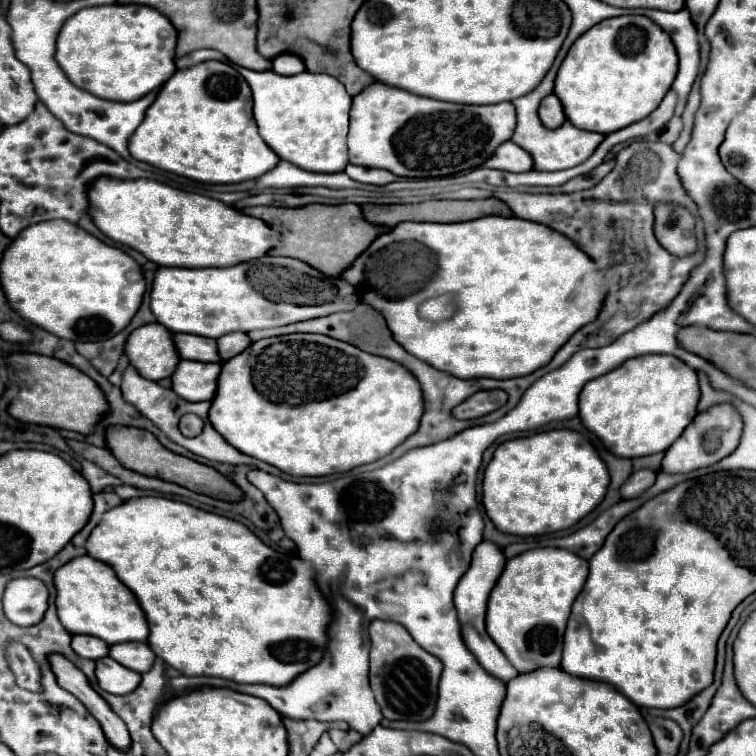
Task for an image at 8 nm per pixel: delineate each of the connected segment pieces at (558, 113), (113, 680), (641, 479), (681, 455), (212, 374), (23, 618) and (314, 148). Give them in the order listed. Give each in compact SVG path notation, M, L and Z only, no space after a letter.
M549 94L543 98L543 102L539 106L539 118L541 118L541 122L545 122L547 128L559 128L565 122L563 104L555 94Z
M99 658L97 660L97 680L99 686L111 694L129 694L133 692L139 682L141 682L141 674L133 672L125 666L121 666L119 662L115 662L113 658Z
M641 468L641 470L633 472L633 474L627 478L627 482L621 486L621 496L623 496L623 500L641 496L649 486L653 486L655 476L657 476L657 472L655 472L655 470L649 470L649 468Z
M715 404L695 416L695 420L685 428L685 432L679 436L677 442L665 452L661 470L663 472L691 472L703 466L711 466L719 462L721 458L729 456L741 440L741 414L731 404Z
M181 360L173 380L173 390L185 398L187 402L203 402L213 400L217 392L217 378L221 372L221 364L207 362L189 362Z
M15 578L3 594L5 616L17 626L33 626L41 622L49 606L49 594L41 594L39 578Z
M237 68L253 90L253 114L261 138L279 154L299 168L311 172L343 172L347 160L347 130L351 96L345 86L329 74L301 72L297 76L281 76L273 70L255 72Z

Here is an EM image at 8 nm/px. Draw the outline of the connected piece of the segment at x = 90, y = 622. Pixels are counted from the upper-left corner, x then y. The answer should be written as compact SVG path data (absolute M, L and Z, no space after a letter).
M79 556L55 572L57 614L71 634L89 634L105 640L109 646L119 642L145 642L149 626L135 594L115 576L109 564L91 556Z

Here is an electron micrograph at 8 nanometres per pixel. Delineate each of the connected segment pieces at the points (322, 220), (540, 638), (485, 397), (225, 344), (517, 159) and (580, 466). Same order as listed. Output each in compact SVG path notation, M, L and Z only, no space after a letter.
M309 204L301 208L277 208L277 206L255 206L243 210L249 216L261 218L269 226L281 230L281 242L269 254L273 256L293 256L309 266L321 270L327 276L341 276L355 258L369 248L369 244L383 232L389 232L389 226L377 226L363 218L363 210L357 204L341 206L323 206Z
M535 548L527 550L515 558L511 558L497 580L495 588L489 596L487 608L487 632L493 642L503 650L507 660L517 668L519 674L543 668L543 666L559 666L563 652L563 634L567 626L567 618L573 606L573 600L581 592L589 574L589 562L585 558L577 558L577 554L569 554L569 550L561 548Z
M483 390L467 398L467 402L453 408L453 416L459 420L471 420L485 416L507 402L507 394L503 390Z
M241 332L225 334L225 338L217 340L217 350L223 360L229 360L229 358L241 354L249 344L251 344L251 338L247 334L241 334Z
M503 142L493 158L487 158L487 162L483 164L485 168L497 168L497 170L505 170L505 172L525 172L533 168L533 158L527 150L521 150L521 146L517 146L515 142Z
M575 430L537 432L503 442L483 478L483 506L493 524L507 534L565 530L585 518L605 498L609 470L593 442Z

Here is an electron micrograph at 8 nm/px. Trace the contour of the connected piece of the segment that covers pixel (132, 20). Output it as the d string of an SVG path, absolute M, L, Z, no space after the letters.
M139 4L83 8L71 16L57 38L57 62L81 90L105 100L131 102L165 84L175 68L177 30L159 10Z

